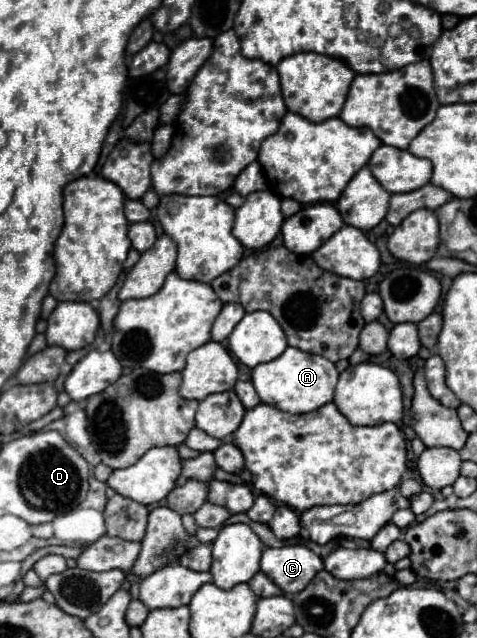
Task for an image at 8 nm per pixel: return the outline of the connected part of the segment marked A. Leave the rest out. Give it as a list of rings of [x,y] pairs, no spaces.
[[[288,347],[280,357],[268,363],[260,363],[252,371],[252,383],[262,403],[272,405],[280,411],[304,415],[320,409],[334,399],[334,389],[338,383],[338,371],[332,361],[320,355],[304,353],[296,347]]]

